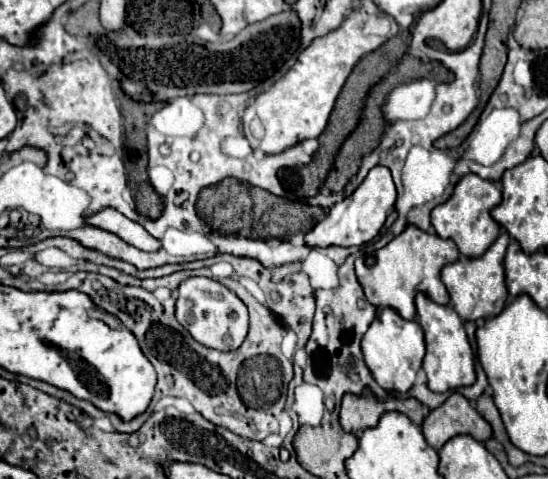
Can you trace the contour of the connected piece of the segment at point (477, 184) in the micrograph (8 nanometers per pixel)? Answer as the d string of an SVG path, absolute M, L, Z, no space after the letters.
M466 174L454 186L452 196L432 210L432 226L440 238L454 240L464 256L468 258L482 256L490 248L490 244L498 238L500 232L500 226L490 216L490 210L500 200L502 200L500 188L494 182L484 180L476 174Z

